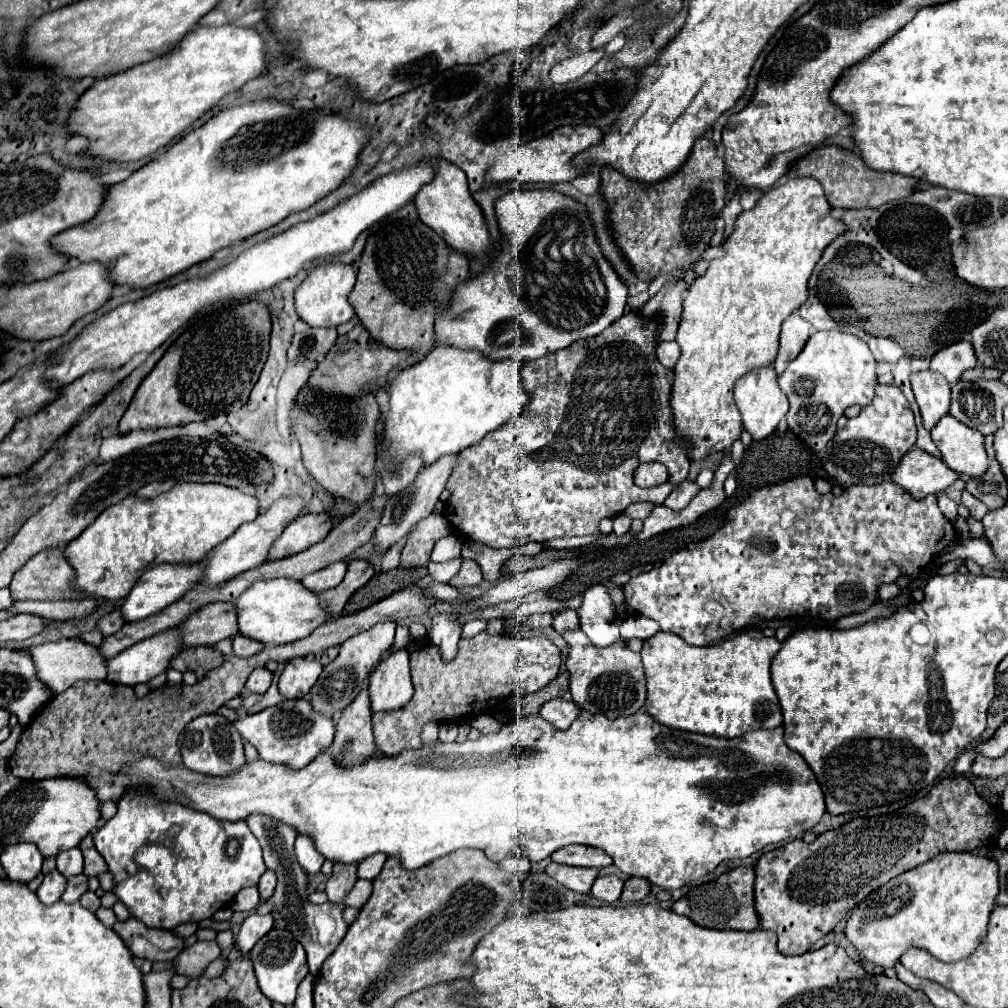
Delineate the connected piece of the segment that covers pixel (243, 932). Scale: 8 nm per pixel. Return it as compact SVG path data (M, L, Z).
M252 914L244 920L244 924L240 926L240 932L236 936L236 946L240 948L240 952L244 956L250 954L252 946L266 934L270 932L274 920L272 920L272 914L266 914L266 916L258 916L258 914Z

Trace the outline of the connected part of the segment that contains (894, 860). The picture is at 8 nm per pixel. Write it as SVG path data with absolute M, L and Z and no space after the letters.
M948 778L934 786L928 796L918 798L916 802L900 808L894 814L880 818L858 818L836 830L820 834L814 842L806 844L804 840L792 840L784 848L770 850L762 854L754 866L754 902L760 916L760 928L774 930L778 934L778 950L786 956L804 954L814 942L826 936L848 910L856 908L870 892L886 884L890 878L928 862L930 858L942 852L970 852L978 846L996 842L998 832L1002 830L1002 814L994 812L988 802L978 796L976 788L966 778Z

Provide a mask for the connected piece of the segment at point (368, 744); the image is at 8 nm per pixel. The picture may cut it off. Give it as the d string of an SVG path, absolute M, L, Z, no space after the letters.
M364 686L354 702L340 714L332 742L332 756L340 764L352 766L374 756L374 750L376 742L372 736L372 710L368 700L368 686Z

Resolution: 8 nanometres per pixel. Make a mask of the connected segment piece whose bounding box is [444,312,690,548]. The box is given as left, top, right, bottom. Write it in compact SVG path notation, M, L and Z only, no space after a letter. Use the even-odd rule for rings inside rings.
M626 312L620 320L616 320L610 328L606 328L606 332L598 334L594 340L582 340L578 344L572 344L570 348L564 348L562 352L554 352L550 356L544 356L544 358L538 358L534 362L524 362L522 364L520 378L522 378L522 384L524 384L526 392L530 394L528 406L522 410L522 414L512 416L506 424L502 424L502 428L486 434L480 444L474 444L472 448L462 450L458 454L456 466L454 466L454 470L452 470L450 478L448 478L446 490L450 490L452 496L446 502L446 506L444 506L444 516L452 524L452 528L456 528L456 532L460 532L462 538L472 540L472 542L480 542L480 544L490 546L490 548L508 548L508 546L524 546L528 542L544 542L544 540L562 538L562 536L598 534L598 522L602 518L614 518L616 514L622 514L634 502L652 502L652 504L660 506L666 500L666 496L676 488L676 484L686 480L688 468L690 468L690 460L688 460L686 452L682 450L682 442L678 438L674 438L672 412L670 412L670 388L672 388L674 376L672 376L672 370L662 366L658 362L658 358L656 358L656 352L654 352L656 350L656 330L658 330L658 326L656 326L654 320L646 320L640 314L636 314L636 312ZM642 356L644 356L644 376L642 374L638 376L638 372L634 376L634 370L628 372L628 368L632 368L636 362L642 362ZM582 368L590 370L592 376L582 374ZM644 462L660 462L660 464L664 464L668 468L670 480L660 484L660 486L656 486L656 488L650 488L650 490L638 488L634 484L634 480L632 480L632 474Z

